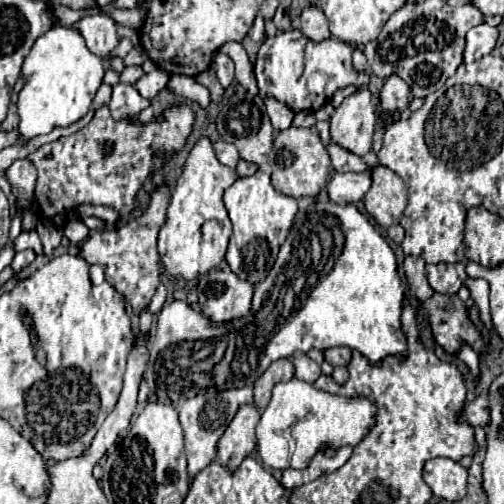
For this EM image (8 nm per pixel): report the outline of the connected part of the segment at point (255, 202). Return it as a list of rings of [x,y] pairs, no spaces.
[[[260,167],[256,171],[256,175],[240,177],[234,181],[234,185],[230,185],[224,191],[224,205],[228,209],[228,215],[230,215],[230,221],[234,227],[234,233],[232,233],[230,245],[228,245],[228,253],[226,253],[226,261],[240,279],[256,285],[256,283],[264,281],[268,277],[270,269],[274,267],[278,249],[286,241],[286,237],[292,229],[294,215],[298,211],[298,203],[294,197],[288,197],[288,195],[276,191],[270,183],[268,169]]]

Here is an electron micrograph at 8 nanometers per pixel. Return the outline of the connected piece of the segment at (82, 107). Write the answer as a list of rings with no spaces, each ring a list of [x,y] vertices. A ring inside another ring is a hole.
[[[54,25],[48,33],[38,37],[22,65],[24,87],[18,95],[20,137],[28,141],[36,135],[50,133],[56,127],[70,127],[82,119],[92,105],[102,77],[102,59],[88,51],[84,37],[76,29]]]

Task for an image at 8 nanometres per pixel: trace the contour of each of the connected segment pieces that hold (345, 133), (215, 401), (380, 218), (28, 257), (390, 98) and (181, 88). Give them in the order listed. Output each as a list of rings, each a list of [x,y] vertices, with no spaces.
[[[358,89],[346,97],[330,117],[332,143],[358,157],[364,157],[372,149],[374,125],[376,107],[372,105],[372,93],[368,89]]]
[[[252,387],[244,389],[228,389],[222,393],[206,393],[196,395],[192,399],[186,399],[180,407],[180,423],[184,429],[184,441],[186,441],[186,457],[188,457],[188,473],[194,477],[200,469],[204,469],[208,463],[216,459],[216,447],[220,437],[224,435],[228,423],[234,419],[240,405],[252,401]]]
[[[384,165],[372,169],[372,187],[364,197],[366,211],[382,227],[400,223],[408,203],[408,187],[404,181]]]
[[[30,249],[16,253],[16,257],[14,257],[14,261],[12,261],[14,273],[20,273],[24,267],[28,267],[28,265],[34,261],[34,257],[36,257],[36,255],[34,255],[34,251],[30,251]]]
[[[392,75],[386,79],[380,91],[380,109],[386,113],[402,111],[408,107],[408,97],[410,97],[410,87],[398,75]]]
[[[172,75],[166,89],[170,89],[176,95],[184,95],[184,97],[196,101],[200,107],[206,107],[210,103],[208,89],[200,83],[196,83],[192,77],[186,77],[186,75]]]

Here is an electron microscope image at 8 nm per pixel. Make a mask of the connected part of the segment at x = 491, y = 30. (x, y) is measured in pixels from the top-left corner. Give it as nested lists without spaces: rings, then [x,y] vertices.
[[[482,23],[480,27],[472,27],[466,35],[466,49],[464,49],[464,63],[474,63],[484,55],[490,55],[498,41],[498,29]]]

